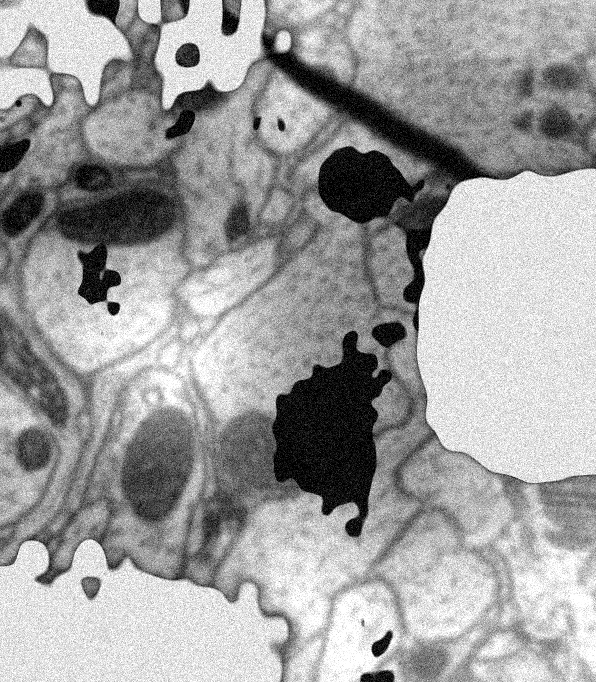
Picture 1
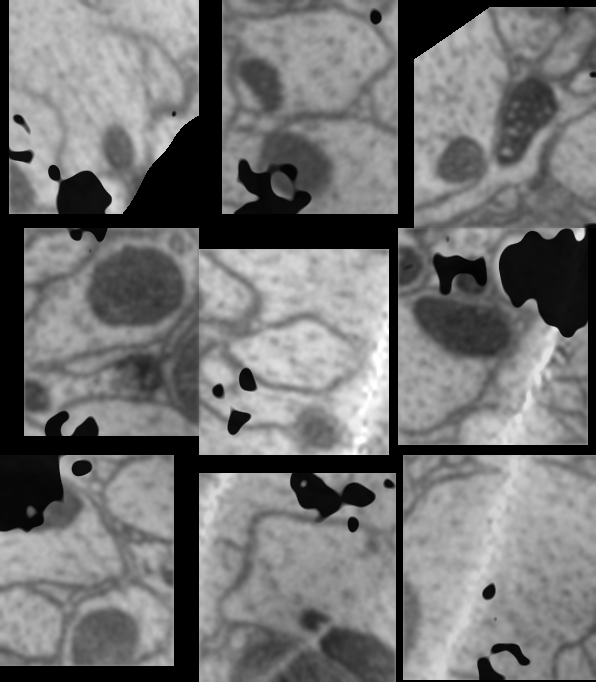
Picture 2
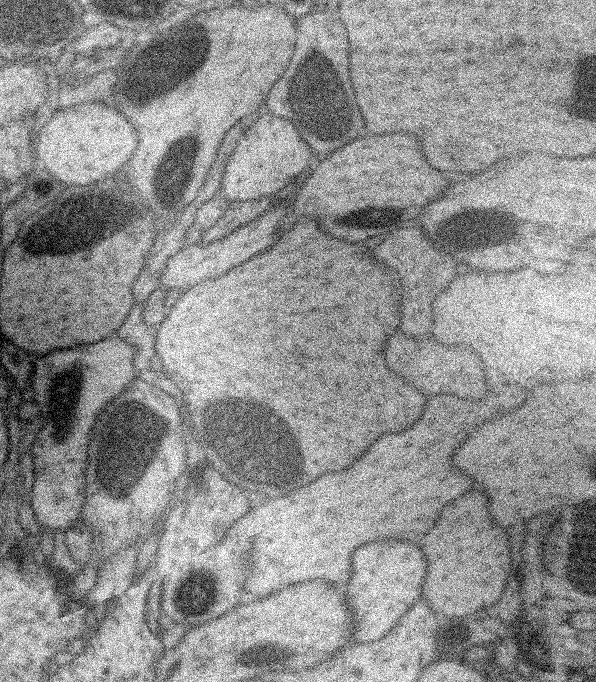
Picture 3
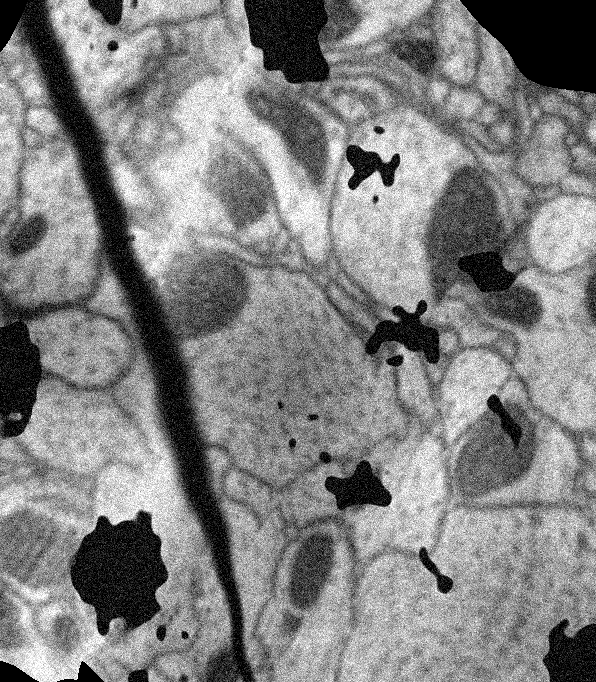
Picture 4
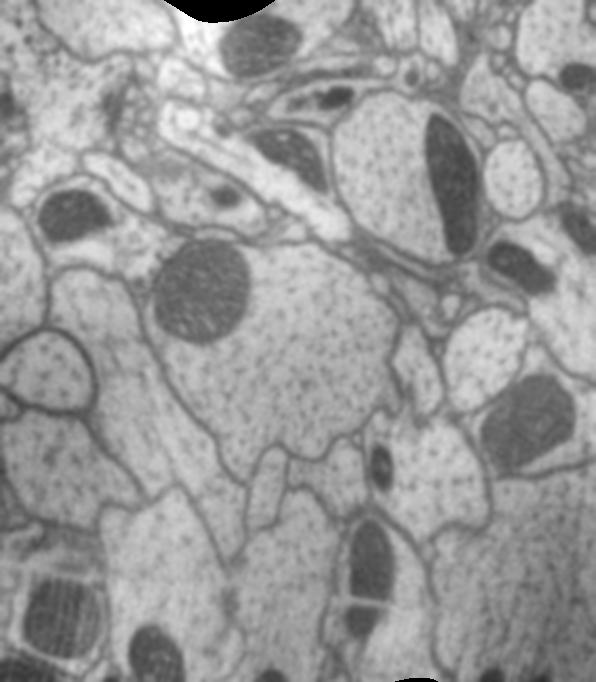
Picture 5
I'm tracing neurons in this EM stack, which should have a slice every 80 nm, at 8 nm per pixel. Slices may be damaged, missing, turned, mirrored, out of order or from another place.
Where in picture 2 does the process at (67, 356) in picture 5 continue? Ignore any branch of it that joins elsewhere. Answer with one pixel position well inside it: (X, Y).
(302, 355)

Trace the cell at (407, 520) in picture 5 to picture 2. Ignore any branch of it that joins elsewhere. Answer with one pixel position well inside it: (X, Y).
(312, 62)

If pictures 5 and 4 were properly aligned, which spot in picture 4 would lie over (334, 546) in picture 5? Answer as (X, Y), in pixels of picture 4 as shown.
(284, 553)

